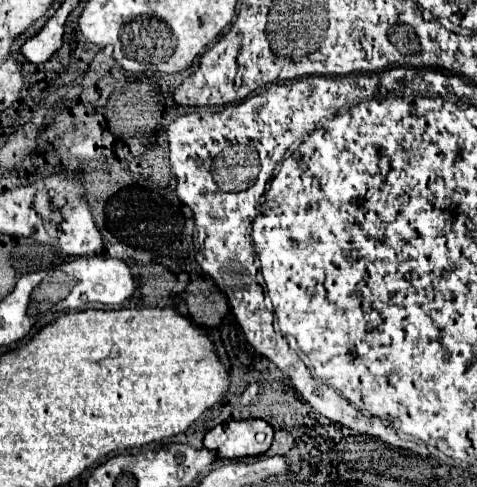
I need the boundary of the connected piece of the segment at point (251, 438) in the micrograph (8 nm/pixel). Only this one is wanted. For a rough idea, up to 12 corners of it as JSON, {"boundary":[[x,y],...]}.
{"boundary":[[265,420],[215,426],[203,446],[217,458],[261,456],[273,428]]}

